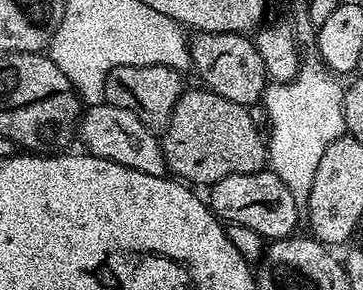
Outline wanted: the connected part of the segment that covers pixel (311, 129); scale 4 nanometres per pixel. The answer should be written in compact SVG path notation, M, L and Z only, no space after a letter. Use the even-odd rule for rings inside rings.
M303 65L298 74L287 82L270 82L266 93L262 95L261 105L266 105L266 114L270 117L268 130L268 166L288 186L288 191L299 202L305 204L308 192L312 192L312 179L316 176L316 167L324 156L324 148L332 144L341 134L347 133L344 112L342 111L343 83L333 73L314 66Z

